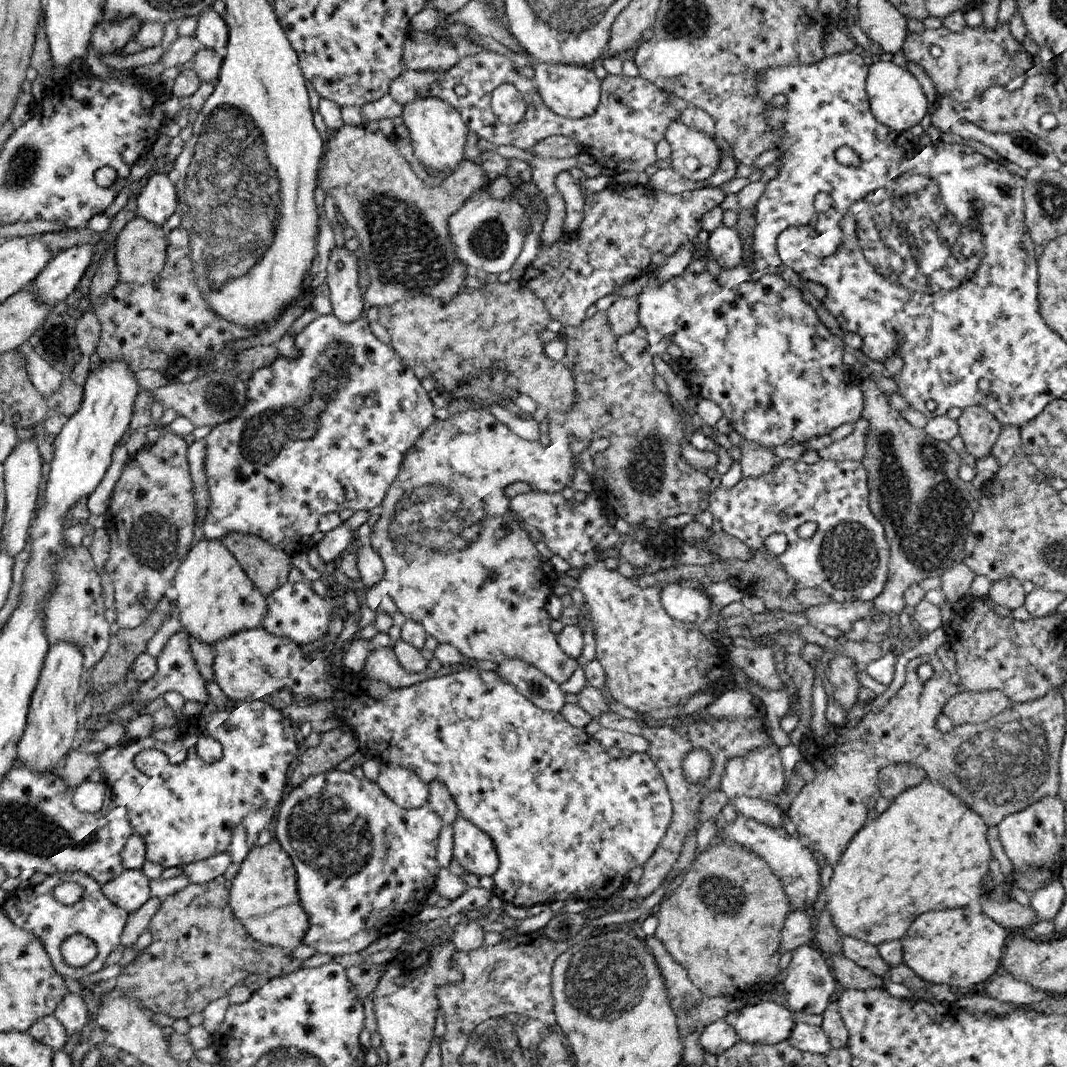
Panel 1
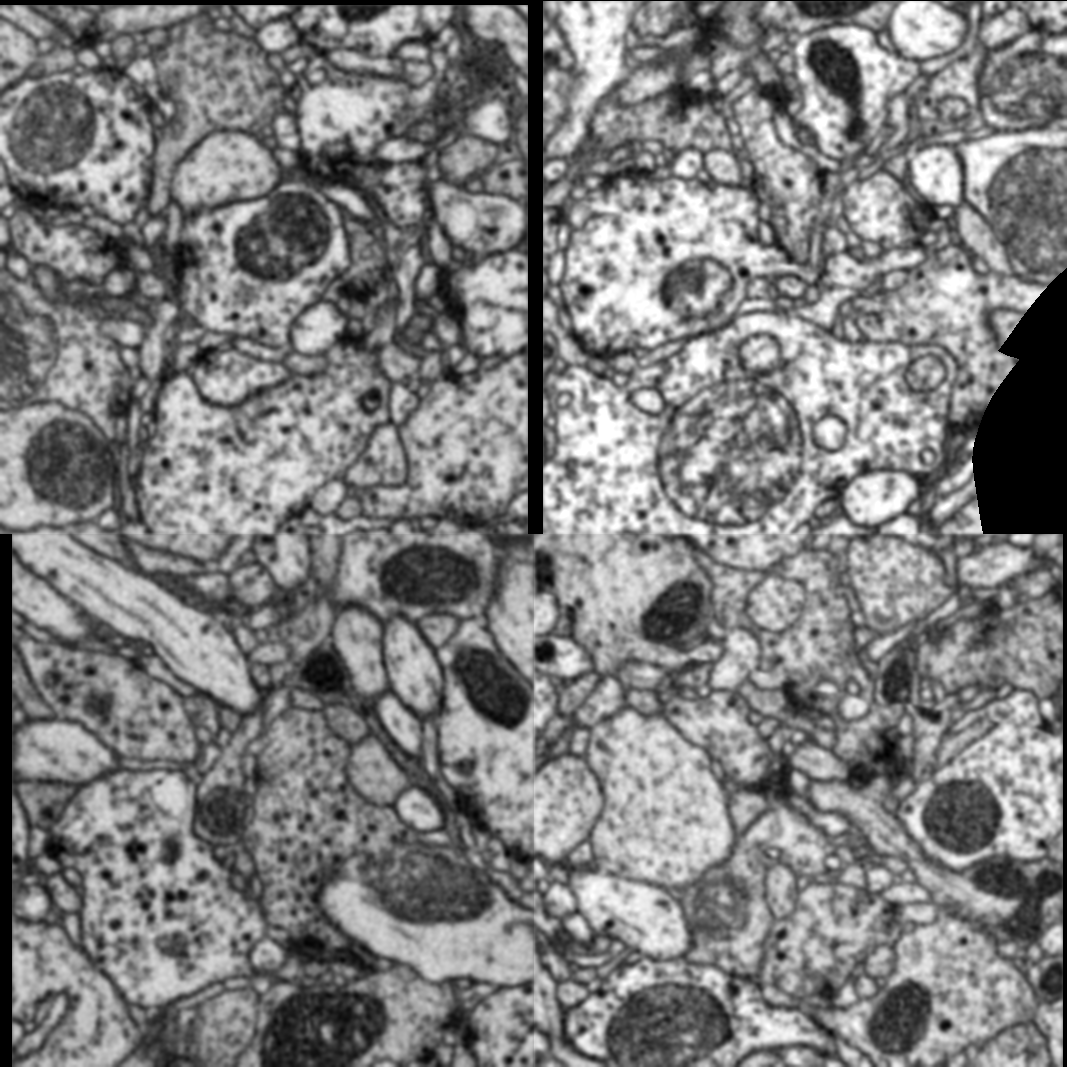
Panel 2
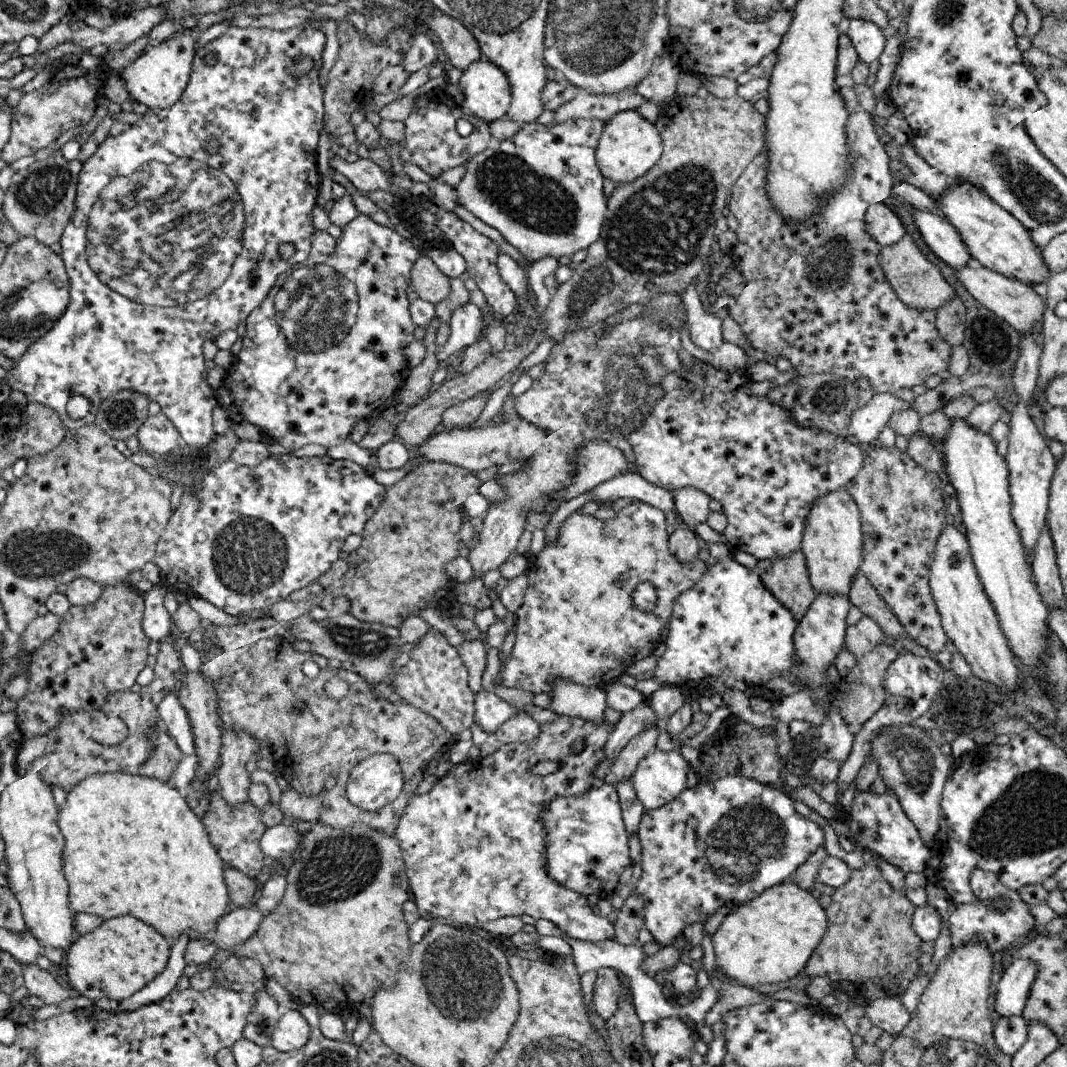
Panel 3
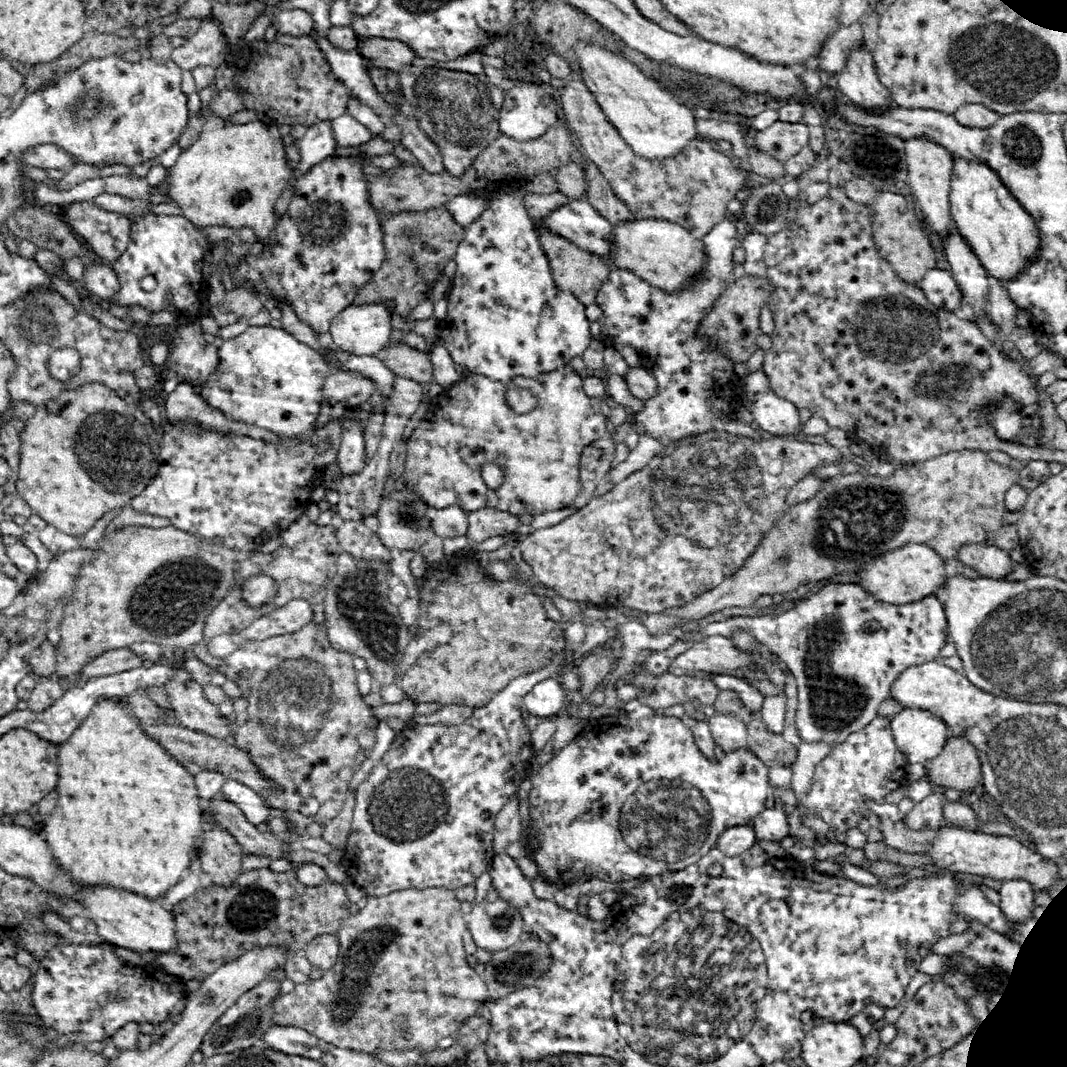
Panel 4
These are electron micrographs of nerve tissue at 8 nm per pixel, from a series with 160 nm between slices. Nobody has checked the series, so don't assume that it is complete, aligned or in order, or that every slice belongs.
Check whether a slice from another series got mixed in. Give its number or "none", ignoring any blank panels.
none

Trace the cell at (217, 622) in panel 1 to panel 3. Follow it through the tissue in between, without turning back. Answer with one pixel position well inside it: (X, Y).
(831, 543)

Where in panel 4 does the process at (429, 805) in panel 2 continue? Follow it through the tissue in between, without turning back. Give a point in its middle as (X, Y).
(940, 290)

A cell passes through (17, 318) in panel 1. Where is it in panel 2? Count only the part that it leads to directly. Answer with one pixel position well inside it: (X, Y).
(357, 637)

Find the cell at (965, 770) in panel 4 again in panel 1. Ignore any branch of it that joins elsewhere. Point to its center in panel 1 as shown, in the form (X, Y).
(641, 14)

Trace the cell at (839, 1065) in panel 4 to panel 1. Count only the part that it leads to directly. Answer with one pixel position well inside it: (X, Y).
(896, 97)

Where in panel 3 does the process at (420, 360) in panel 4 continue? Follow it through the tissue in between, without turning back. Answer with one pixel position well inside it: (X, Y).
(644, 743)

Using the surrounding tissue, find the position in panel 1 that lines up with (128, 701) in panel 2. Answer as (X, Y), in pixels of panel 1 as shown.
(140, 519)

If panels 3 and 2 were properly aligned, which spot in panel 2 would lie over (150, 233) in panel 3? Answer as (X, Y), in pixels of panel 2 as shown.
(724, 468)

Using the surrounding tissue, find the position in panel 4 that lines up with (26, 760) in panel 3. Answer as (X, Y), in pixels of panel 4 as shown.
(144, 948)

